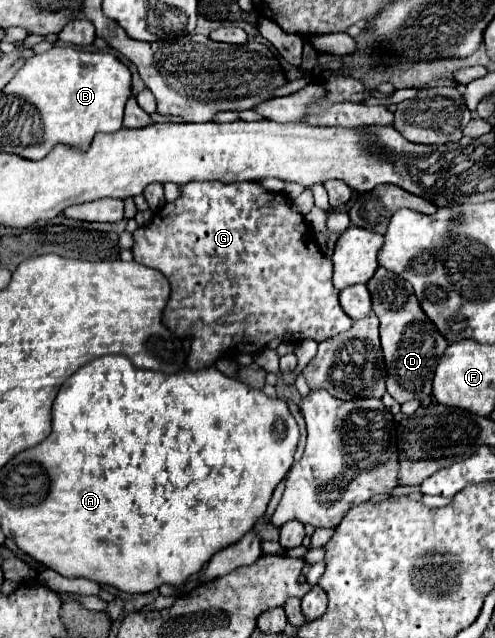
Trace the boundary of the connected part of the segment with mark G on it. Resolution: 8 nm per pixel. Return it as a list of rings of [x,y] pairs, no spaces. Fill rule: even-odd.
[[[207,181],[207,183],[187,183],[181,187],[181,197],[173,203],[165,203],[146,227],[139,227],[133,233],[133,247],[131,253],[135,257],[135,261],[139,261],[141,265],[147,265],[151,269],[161,271],[169,285],[171,285],[171,295],[167,299],[165,311],[163,311],[163,325],[173,331],[179,339],[187,339],[191,341],[191,355],[189,355],[189,369],[197,369],[197,367],[209,367],[215,365],[215,361],[229,351],[235,353],[251,353],[257,355],[269,341],[273,339],[283,339],[283,341],[291,341],[291,343],[299,343],[303,339],[315,339],[315,341],[323,341],[327,337],[339,335],[343,331],[347,331],[353,323],[353,319],[349,315],[345,315],[339,307],[339,289],[335,289],[335,285],[331,283],[331,269],[333,263],[321,253],[313,231],[307,227],[305,219],[291,209],[289,199],[283,193],[269,193],[263,191],[263,187],[259,187],[257,183],[219,183],[219,181]]]

